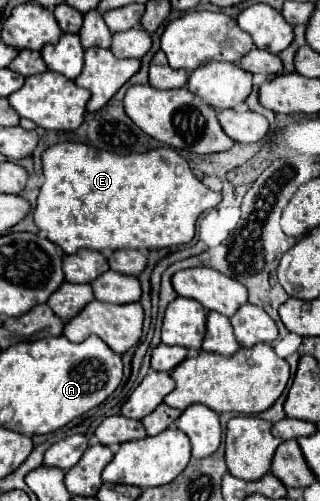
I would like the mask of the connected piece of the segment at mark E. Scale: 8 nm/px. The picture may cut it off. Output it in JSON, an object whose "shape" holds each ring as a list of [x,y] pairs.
{"shape":[[[56,143],[52,147],[48,147],[44,151],[44,185],[40,187],[38,199],[36,199],[36,209],[32,211],[34,215],[34,223],[40,231],[46,231],[46,237],[60,245],[62,251],[66,255],[72,255],[74,251],[86,247],[86,249],[94,249],[94,251],[116,251],[116,249],[160,249],[160,247],[172,247],[172,245],[184,245],[194,237],[194,225],[196,219],[200,217],[202,211],[216,207],[220,203],[220,193],[210,191],[204,183],[200,183],[200,179],[194,177],[194,173],[188,167],[188,161],[172,147],[158,147],[146,153],[128,153],[128,155],[118,155],[118,153],[110,153],[110,151],[102,151],[84,143]]]}

